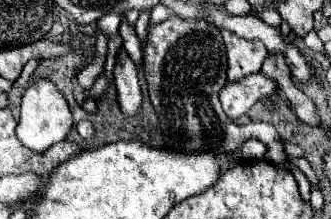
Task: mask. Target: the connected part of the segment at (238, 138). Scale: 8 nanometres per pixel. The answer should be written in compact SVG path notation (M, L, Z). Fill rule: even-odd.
M170 17L160 25L148 29L148 43L142 49L144 63L142 71L150 89L150 101L160 117L164 149L168 151L238 151L248 139L258 139L268 147L268 161L276 165L288 165L296 177L300 197L304 203L310 201L308 179L288 163L282 151L282 139L269 123L252 121L246 125L232 123L220 107L218 93L226 85L226 51L218 31L208 21ZM202 109L202 119L200 119Z

